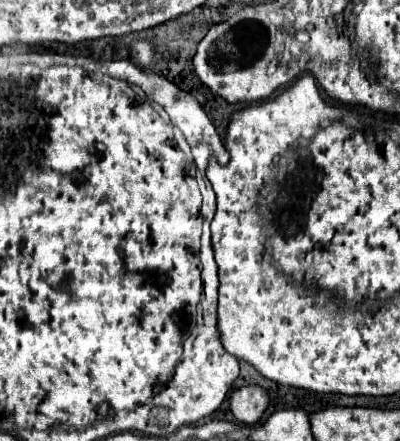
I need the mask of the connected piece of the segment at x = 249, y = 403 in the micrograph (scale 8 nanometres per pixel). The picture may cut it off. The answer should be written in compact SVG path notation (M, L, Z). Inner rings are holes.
M242 386L230 394L230 410L242 424L256 424L268 406L268 394L260 386Z

